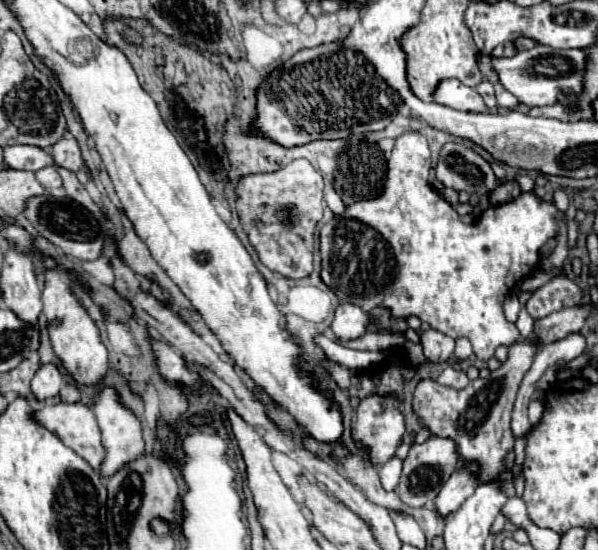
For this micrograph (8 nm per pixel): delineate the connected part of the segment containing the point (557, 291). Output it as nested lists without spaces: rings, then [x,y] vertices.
[[[558,275],[530,295],[526,309],[534,319],[542,319],[554,311],[574,307],[580,297],[582,291],[578,289],[578,285],[566,275]]]

